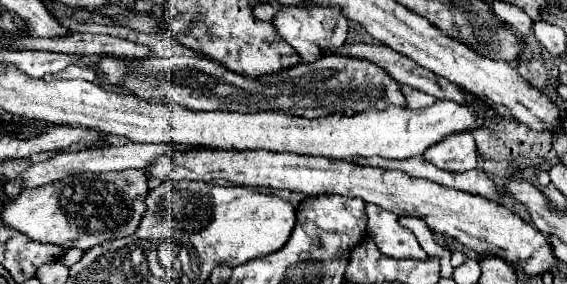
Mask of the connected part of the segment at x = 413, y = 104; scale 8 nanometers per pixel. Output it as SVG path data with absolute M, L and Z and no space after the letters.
M403 86L403 88L405 88L405 96L407 96L407 106L409 106L409 108L413 108L413 110L427 108L427 106L431 106L431 104L435 102L435 98L433 98L433 96L429 96L429 94L417 92L417 90L409 88L409 86Z

